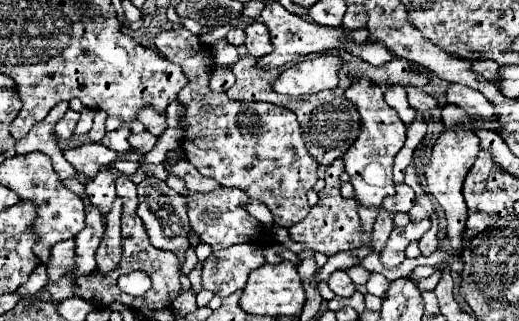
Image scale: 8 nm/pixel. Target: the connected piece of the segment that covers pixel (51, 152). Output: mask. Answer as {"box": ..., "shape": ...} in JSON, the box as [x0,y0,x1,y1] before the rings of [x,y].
{"box":[18,103,74,179],"shape":[[[68,103],[56,105],[44,121],[40,121],[36,127],[32,127],[30,133],[24,139],[18,141],[18,153],[44,151],[52,159],[54,169],[62,179],[74,177],[74,167],[64,159],[62,149],[58,147],[58,141],[56,141],[56,135],[54,135],[54,125],[58,123],[58,117],[62,119],[62,115],[66,111],[68,111]]]}

